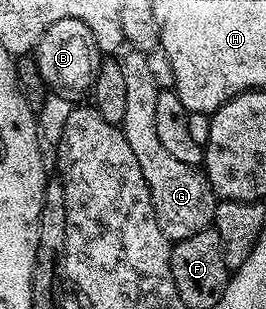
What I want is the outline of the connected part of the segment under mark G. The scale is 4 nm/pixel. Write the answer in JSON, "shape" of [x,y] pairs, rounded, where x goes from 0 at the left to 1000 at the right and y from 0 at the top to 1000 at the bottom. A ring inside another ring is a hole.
{"shape":[[[492,159],[470,162],[462,178],[455,217],[474,249],[474,366],[459,421],[474,456],[489,456],[489,482],[504,482],[504,508],[519,508],[519,534],[534,534],[549,599],[571,608],[571,660],[594,728],[635,780],[673,780],[748,748],[778,748],[812,715],[820,634],[782,595],[782,570],[763,550],[639,508],[639,495],[609,482],[609,456],[594,456],[583,340],[594,337],[605,285],[586,282],[579,249],[564,249],[556,178]],[[586,553],[602,579],[586,579]]]}

